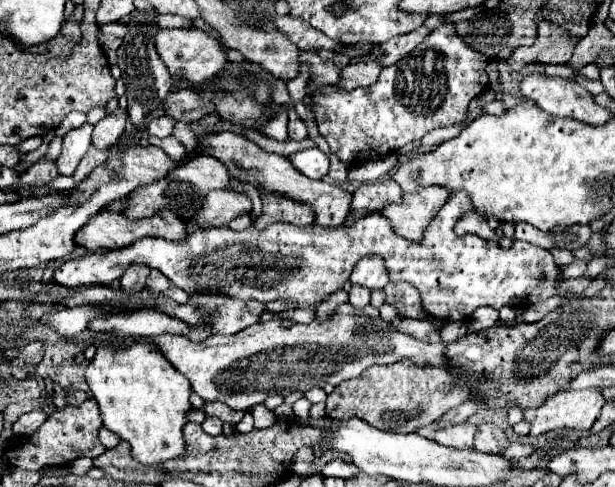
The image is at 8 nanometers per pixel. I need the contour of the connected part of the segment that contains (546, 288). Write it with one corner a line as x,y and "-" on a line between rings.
369,214
365,218
359,218
351,226
337,226
337,228
321,228
321,226
293,226
293,224
273,224
267,230
257,230
255,226
235,232
231,228
219,226
219,228
205,228
197,230
193,234
187,234
185,242
167,242
165,238
143,238
141,242
135,242
133,246
127,246
125,250
113,250
105,254
87,254
83,258
67,260
63,266
59,266
53,274
53,280
67,288
77,286
95,286
95,284
111,284
113,280
119,280
123,270
127,270
131,264
143,264
149,268
157,268
163,272
173,286
185,290
187,294
197,292
219,292
231,298
241,300
259,300
259,302
273,302
273,300
285,300
289,302
289,308
317,308
329,294
343,288
343,284
349,280
355,264
363,256
381,256
385,260
385,268
389,272
389,280
405,280
413,284
421,298
423,308
427,314
443,320
443,322
457,322
457,320
469,320
469,316
479,306
491,306
495,310
501,310
501,306
509,302
539,302
547,300
551,296
563,296
565,292
559,288
563,280
559,266
555,264
549,250
539,248
529,242
519,242
509,250
499,248
497,242
475,242
475,236
457,236
453,232
453,226
443,220
443,216
435,218
429,228
425,230
425,238
421,244
407,242
405,238
397,236
389,222
381,214

